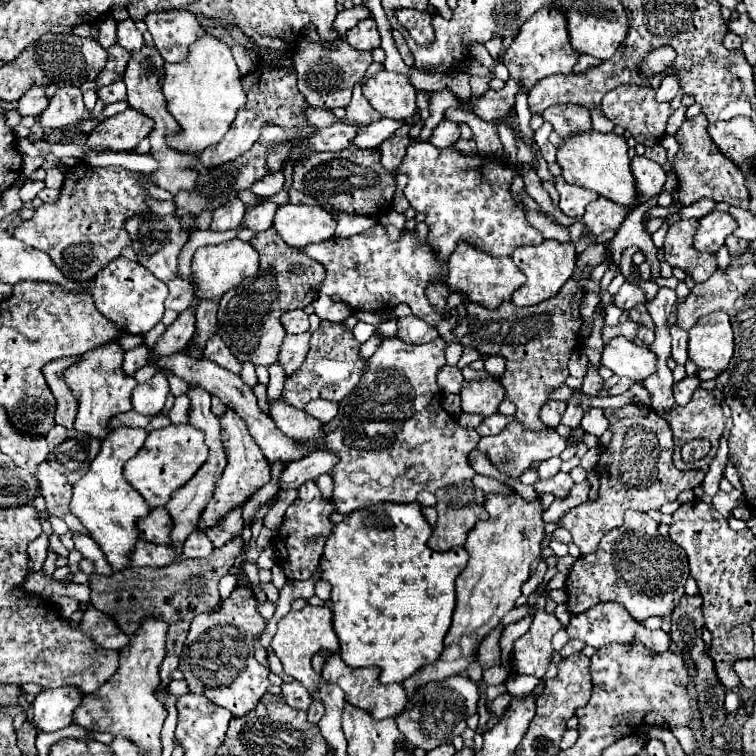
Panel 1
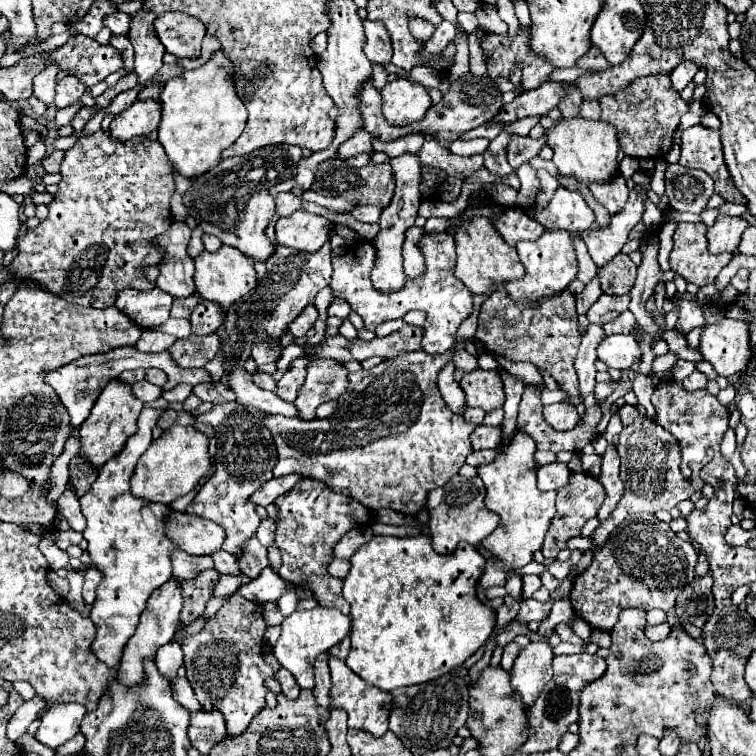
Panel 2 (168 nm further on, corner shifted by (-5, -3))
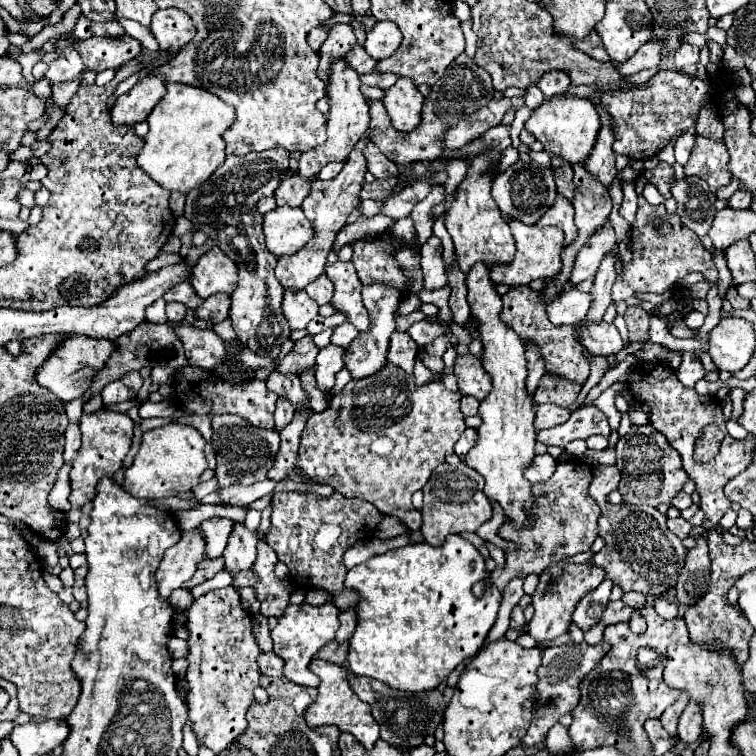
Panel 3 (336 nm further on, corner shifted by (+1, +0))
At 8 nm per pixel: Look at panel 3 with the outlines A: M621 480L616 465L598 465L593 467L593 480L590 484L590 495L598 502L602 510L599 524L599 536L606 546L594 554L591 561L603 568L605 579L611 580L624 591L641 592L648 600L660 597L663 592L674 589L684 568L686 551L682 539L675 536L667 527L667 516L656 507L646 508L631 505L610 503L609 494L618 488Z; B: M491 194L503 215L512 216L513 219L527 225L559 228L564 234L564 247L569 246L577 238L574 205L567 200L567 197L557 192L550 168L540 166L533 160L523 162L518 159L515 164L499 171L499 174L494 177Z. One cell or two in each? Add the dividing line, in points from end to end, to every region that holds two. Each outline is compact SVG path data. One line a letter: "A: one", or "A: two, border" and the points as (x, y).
A: one
B: two, border (558, 192), (553, 202), (537, 220), (537, 224)

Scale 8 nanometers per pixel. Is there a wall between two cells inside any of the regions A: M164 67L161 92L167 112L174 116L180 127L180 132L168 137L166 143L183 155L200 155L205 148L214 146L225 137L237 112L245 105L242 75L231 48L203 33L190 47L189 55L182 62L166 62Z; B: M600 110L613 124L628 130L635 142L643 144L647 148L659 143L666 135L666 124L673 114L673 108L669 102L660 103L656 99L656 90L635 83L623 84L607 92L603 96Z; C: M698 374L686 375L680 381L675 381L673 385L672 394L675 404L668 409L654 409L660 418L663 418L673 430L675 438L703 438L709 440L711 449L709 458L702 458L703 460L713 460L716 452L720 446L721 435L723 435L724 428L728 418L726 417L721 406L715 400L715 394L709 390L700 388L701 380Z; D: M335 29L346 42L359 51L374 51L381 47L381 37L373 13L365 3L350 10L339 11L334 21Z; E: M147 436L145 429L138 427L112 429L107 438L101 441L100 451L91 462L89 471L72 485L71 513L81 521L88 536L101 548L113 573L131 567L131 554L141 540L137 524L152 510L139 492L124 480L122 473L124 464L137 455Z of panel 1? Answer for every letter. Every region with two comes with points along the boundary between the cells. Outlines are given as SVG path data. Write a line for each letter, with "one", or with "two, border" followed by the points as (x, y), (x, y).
A: one
B: one
C: two, border (699, 388), (682, 405), (675, 403)
D: two, border (373, 19), (362, 19), (343, 37)
E: one

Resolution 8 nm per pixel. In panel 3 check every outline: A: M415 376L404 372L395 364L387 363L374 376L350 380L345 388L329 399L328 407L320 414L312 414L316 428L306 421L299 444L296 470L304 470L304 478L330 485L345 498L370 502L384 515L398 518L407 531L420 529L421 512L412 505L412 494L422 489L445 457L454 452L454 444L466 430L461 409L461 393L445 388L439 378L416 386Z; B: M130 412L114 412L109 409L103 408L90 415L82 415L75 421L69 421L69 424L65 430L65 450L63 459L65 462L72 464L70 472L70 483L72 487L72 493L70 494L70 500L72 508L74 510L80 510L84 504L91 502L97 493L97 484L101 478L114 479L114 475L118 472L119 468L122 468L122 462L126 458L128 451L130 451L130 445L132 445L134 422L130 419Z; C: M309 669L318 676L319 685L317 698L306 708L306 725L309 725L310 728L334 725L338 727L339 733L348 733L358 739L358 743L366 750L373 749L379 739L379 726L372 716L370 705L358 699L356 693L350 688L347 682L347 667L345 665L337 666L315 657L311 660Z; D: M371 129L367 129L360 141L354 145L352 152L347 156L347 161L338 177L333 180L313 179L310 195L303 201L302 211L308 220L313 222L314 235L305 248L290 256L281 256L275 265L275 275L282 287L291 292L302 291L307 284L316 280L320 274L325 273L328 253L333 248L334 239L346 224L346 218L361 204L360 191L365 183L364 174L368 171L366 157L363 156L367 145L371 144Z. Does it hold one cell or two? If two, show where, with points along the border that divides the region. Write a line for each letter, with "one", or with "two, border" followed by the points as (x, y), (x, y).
A: one
B: two, border (79, 419), (80, 444), (72, 459), (72, 463)
C: one
D: one

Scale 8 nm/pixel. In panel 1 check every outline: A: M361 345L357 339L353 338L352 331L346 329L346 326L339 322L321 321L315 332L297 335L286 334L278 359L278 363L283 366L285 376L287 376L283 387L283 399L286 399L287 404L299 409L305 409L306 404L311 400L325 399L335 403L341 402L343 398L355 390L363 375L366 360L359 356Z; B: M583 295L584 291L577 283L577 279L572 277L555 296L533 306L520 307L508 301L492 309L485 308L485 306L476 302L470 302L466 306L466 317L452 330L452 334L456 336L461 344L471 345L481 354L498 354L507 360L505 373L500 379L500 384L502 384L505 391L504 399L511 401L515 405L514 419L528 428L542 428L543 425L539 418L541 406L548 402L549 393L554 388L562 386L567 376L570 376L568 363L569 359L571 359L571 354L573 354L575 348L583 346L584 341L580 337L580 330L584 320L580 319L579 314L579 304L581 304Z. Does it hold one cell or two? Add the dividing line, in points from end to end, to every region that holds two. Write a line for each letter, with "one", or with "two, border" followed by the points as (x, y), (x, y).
A: two, border (311, 333), (304, 360), (287, 377)
B: one

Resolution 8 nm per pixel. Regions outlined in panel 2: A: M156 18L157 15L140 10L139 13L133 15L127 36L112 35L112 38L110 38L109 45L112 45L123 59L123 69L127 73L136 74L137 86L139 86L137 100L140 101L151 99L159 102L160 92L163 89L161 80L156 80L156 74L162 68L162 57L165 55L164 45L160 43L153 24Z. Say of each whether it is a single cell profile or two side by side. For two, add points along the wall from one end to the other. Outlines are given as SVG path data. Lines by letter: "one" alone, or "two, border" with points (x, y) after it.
A: two, border (127, 35), (133, 50), (133, 71)

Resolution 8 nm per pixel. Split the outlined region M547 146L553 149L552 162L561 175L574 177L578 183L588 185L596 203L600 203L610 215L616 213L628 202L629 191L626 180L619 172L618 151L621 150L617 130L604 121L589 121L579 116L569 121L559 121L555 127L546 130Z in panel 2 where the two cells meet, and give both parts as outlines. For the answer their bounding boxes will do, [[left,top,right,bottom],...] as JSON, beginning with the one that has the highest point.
[[546,116,621,186],[588,173,630,215]]

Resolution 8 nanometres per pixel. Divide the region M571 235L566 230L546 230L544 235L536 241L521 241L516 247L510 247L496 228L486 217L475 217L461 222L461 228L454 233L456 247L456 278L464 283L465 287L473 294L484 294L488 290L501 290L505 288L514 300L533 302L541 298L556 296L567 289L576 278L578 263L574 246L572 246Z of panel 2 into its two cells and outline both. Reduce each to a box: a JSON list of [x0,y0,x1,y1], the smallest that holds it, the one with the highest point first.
[[454,217,524,294],[505,230,578,302]]

